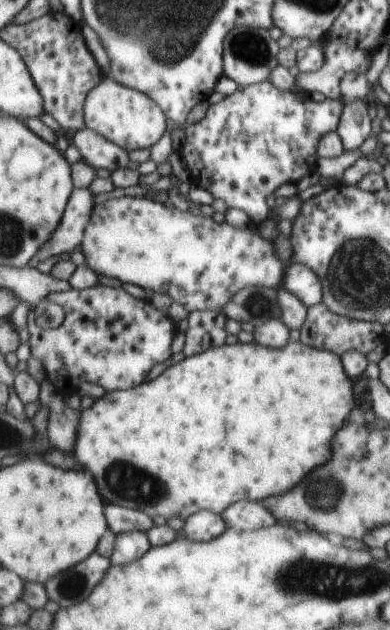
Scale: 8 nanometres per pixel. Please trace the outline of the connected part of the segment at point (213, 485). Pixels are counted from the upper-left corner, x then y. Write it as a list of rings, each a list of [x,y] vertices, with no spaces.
[[[299,341],[288,342],[279,349],[260,346],[255,342],[236,342],[212,347],[169,365],[153,381],[140,383],[133,389],[105,392],[102,397],[93,400],[92,406],[88,409],[80,409],[79,427],[77,427],[71,455],[82,468],[93,473],[93,477],[97,477],[101,497],[111,504],[124,508],[137,508],[147,517],[163,517],[166,520],[170,517],[178,517],[184,521],[199,509],[219,515],[239,499],[241,501],[267,500],[269,495],[277,495],[277,493],[283,495],[287,489],[291,491],[293,485],[296,487],[299,484],[301,477],[304,479],[308,476],[305,473],[309,469],[329,459],[329,439],[341,427],[345,415],[353,409],[351,383],[347,381],[347,376],[345,369],[341,369],[338,355],[325,349],[313,349]]]

